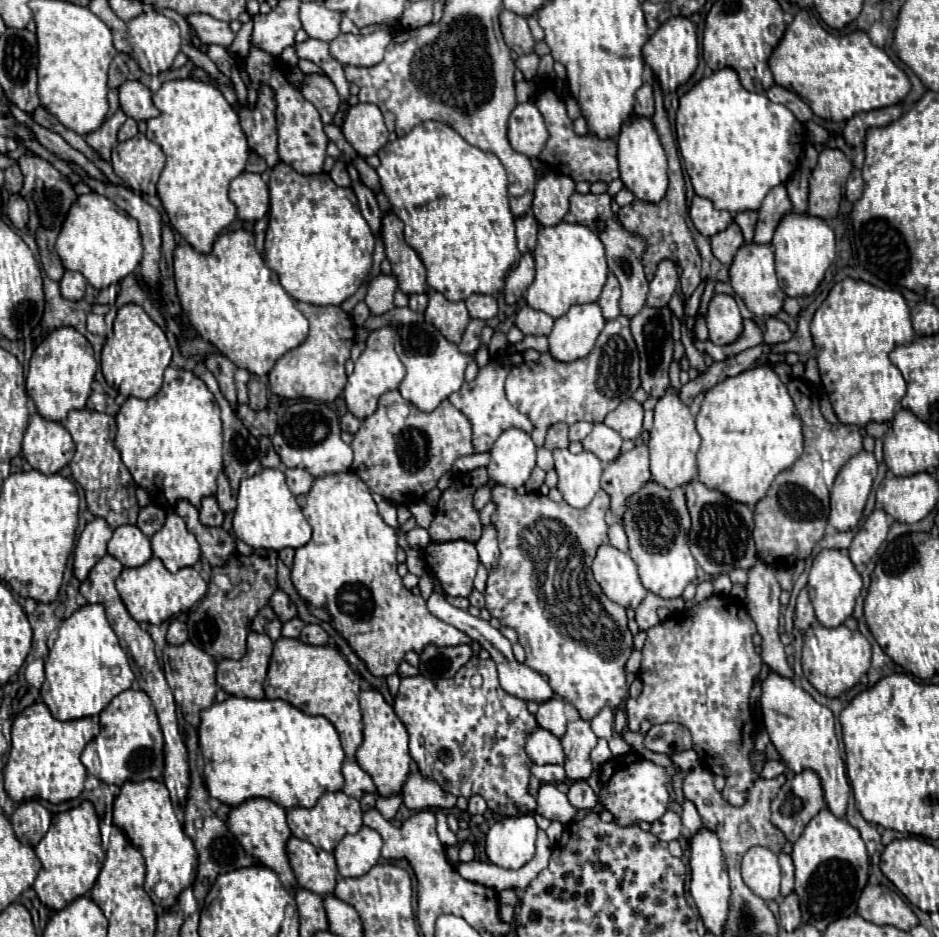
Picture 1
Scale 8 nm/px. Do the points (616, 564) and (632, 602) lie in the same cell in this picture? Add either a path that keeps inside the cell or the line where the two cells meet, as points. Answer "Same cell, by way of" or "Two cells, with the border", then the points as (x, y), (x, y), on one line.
Same cell, by way of (621, 576), (638, 596)

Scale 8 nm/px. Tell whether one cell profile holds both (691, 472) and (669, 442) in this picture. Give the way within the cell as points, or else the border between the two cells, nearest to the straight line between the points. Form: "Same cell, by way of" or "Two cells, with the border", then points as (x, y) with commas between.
Same cell, by way of (688, 462)

